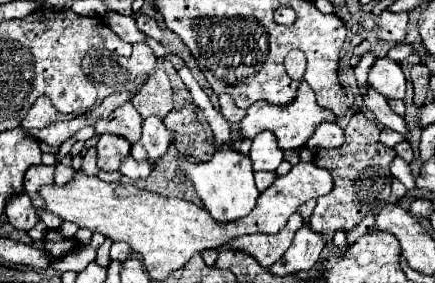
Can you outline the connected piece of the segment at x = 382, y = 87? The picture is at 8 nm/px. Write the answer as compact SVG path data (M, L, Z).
M377 59L369 71L369 85L387 99L405 97L405 75L393 59Z

